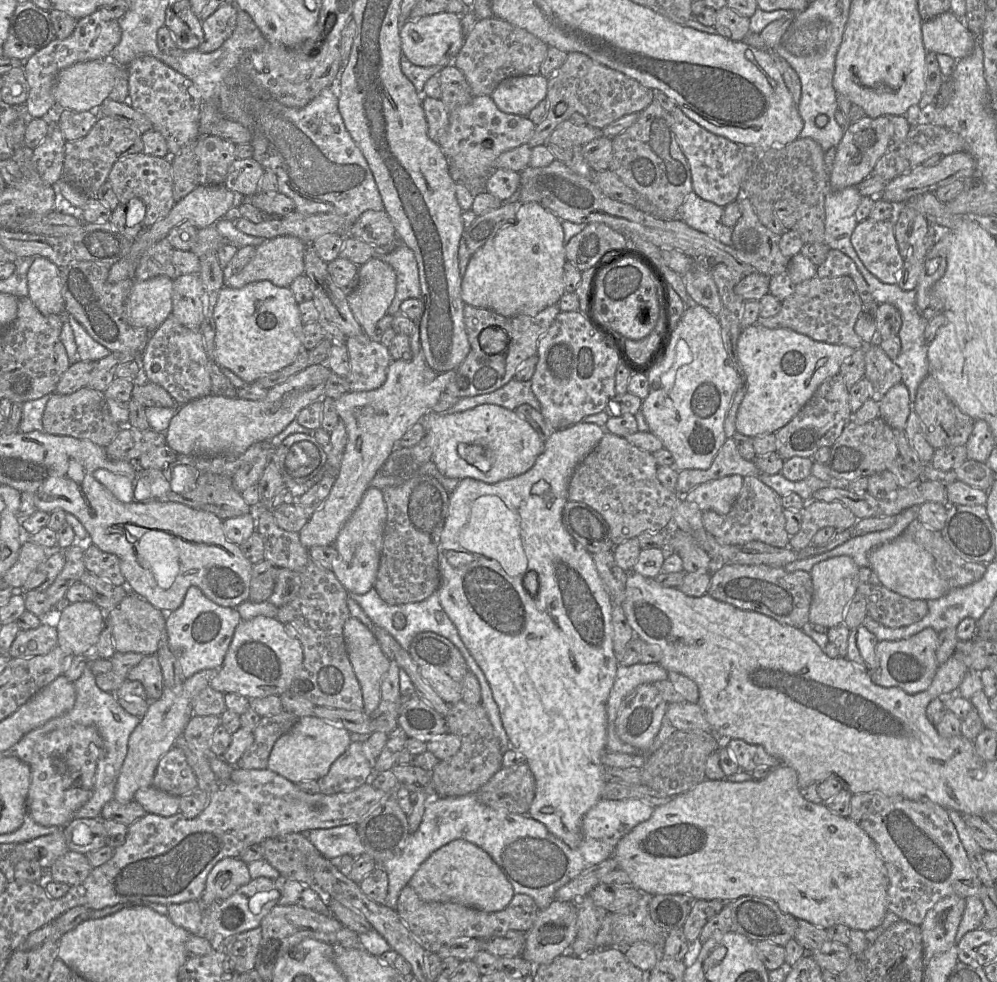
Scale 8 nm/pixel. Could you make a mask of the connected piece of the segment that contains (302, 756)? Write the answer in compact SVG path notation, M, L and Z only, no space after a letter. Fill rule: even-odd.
M305 716L274 744L268 760L268 769L298 784L318 780L328 773L334 761L341 756L351 743L351 733L338 725L315 716Z

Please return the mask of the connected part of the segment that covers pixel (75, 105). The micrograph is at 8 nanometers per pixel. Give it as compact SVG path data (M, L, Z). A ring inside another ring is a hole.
M104 58L104 59L79 62L79 63L76 63L70 67L67 67L65 69L61 70L56 77L55 85L53 88L53 96L54 96L55 102L65 109L71 109L71 110L75 110L75 111L95 111L95 110L97 110L102 105L102 103L107 99L107 97L109 96L109 94L110 94L110 92L111 92L115 82L116 82L117 70L118 70L119 66L124 66L124 65L118 65L112 59Z

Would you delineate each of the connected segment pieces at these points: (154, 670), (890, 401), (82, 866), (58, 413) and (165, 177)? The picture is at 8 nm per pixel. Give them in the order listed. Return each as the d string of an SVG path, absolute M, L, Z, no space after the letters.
M156 654L144 656L140 663L128 672L127 679L142 683L148 701L158 700L163 694L163 674Z
M904 383L891 387L879 402L880 417L894 430L905 431L910 415L909 391Z
M67 851L46 869L46 879L75 886L82 883L92 871L85 854Z
M86 386L69 395L61 395L56 392L49 395L50 398L42 415L44 432L89 440L104 447L116 437L119 425L111 418L104 392Z
M143 152L129 155L115 162L107 181L111 184L119 203L128 205L131 199L140 199L146 209L142 221L143 229L149 228L158 220L166 217L175 205L173 198L173 177L171 160L156 157Z

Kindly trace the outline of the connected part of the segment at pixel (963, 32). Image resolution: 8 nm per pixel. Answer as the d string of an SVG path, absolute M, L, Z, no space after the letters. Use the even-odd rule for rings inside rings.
M950 10L921 24L922 39L926 51L946 54L961 60L968 56L975 46L976 39L962 19Z

